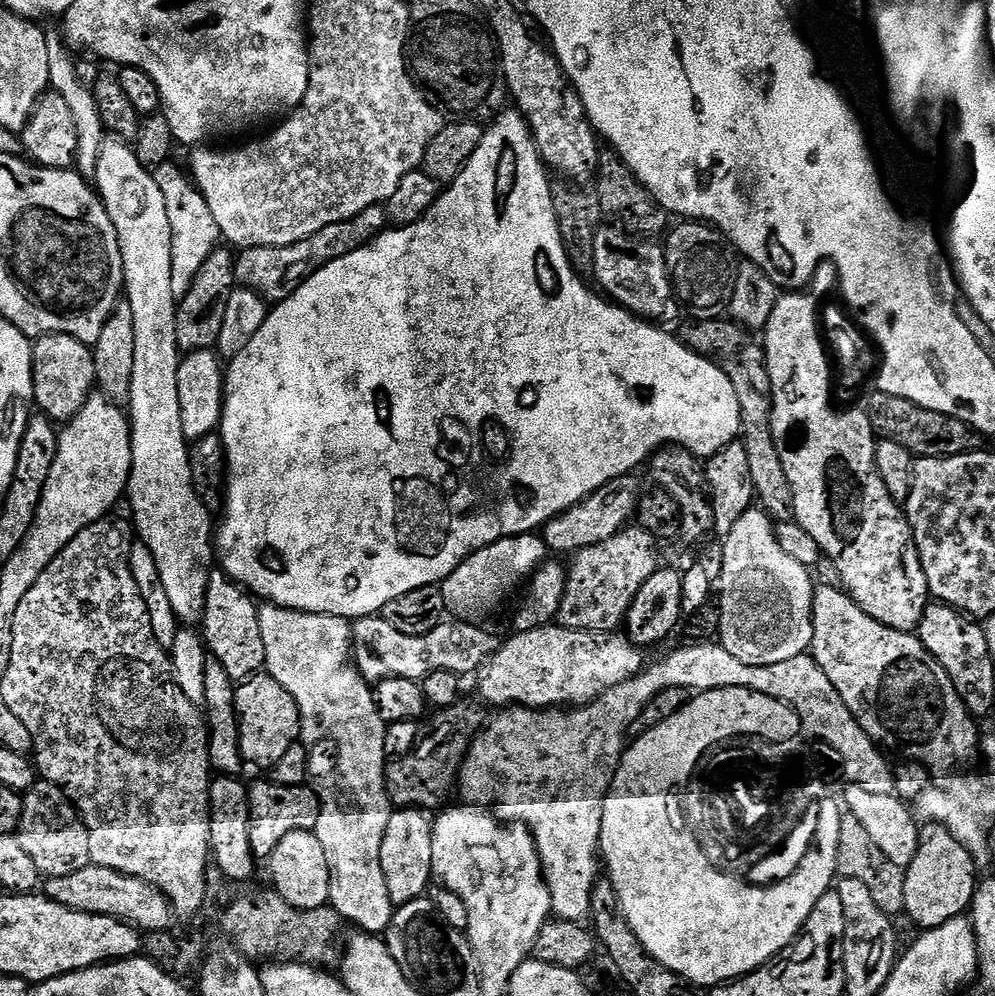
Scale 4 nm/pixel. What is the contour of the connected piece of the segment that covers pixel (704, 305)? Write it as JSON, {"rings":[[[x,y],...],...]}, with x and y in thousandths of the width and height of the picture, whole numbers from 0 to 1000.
{"rings":[[[683,223],[670,234],[665,248],[680,302],[697,321],[723,321],[732,313],[738,295],[742,254],[727,233],[707,223]]]}

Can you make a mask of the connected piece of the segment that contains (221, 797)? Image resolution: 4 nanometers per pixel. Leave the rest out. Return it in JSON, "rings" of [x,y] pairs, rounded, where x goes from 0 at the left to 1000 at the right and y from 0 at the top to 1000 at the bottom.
{"rings":[[[218,778],[209,789],[211,821],[211,859],[226,885],[245,888],[257,876],[259,861],[251,849],[251,809],[249,791],[244,782]]]}

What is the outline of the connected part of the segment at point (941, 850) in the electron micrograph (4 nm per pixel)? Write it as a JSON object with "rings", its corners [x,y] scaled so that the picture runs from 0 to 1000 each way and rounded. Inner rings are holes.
{"rings":[[[930,826],[925,832],[923,841],[923,857],[919,857],[919,865],[910,874],[911,910],[909,916],[925,934],[946,932],[951,926],[970,919],[977,911],[977,903],[981,900],[983,883],[981,884],[983,865],[951,833],[946,827]]]}

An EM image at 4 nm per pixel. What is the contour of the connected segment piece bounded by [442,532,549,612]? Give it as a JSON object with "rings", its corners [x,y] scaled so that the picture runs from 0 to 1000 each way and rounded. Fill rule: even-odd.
{"rings":[[[530,534],[524,538],[510,538],[501,544],[490,546],[484,552],[472,556],[459,568],[458,571],[444,584],[446,595],[446,605],[451,611],[459,610],[462,614],[494,614],[498,610],[498,605],[518,588],[522,582],[530,583],[538,575],[540,569],[548,565],[552,557],[551,550],[547,547],[546,541],[542,537]]]}

